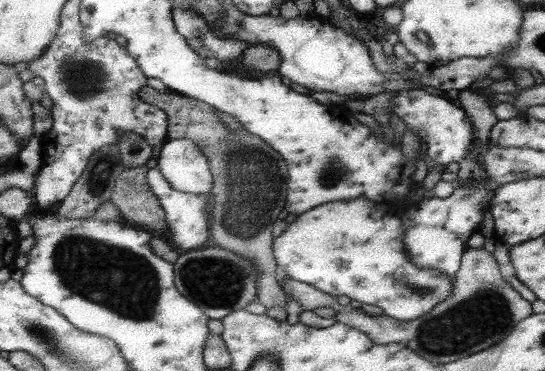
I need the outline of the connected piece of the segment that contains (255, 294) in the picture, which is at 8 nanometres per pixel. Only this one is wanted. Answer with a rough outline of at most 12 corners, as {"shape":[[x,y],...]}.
{"shape":[[219,246],[177,262],[179,291],[224,320],[260,298],[261,270]]}

